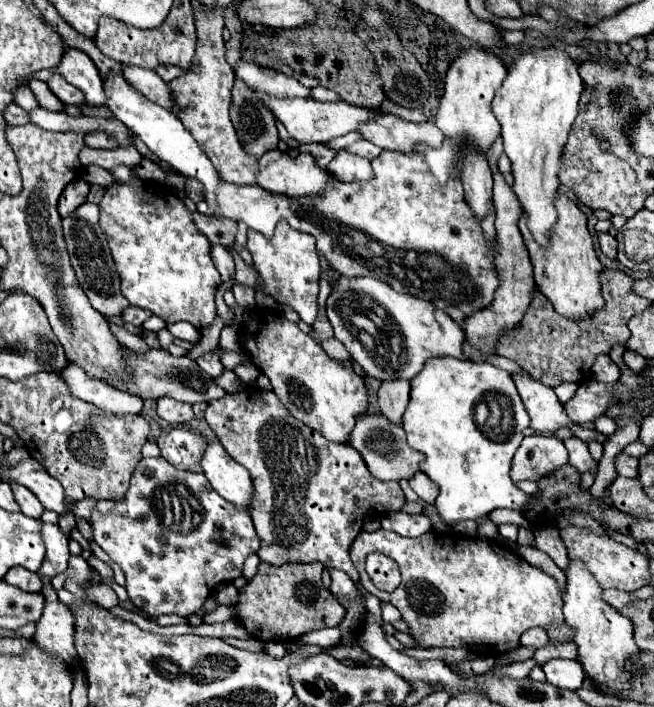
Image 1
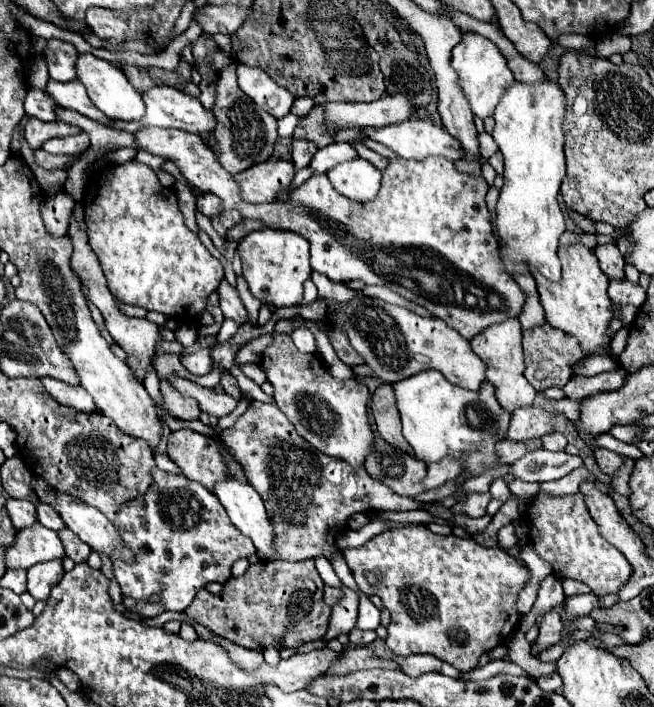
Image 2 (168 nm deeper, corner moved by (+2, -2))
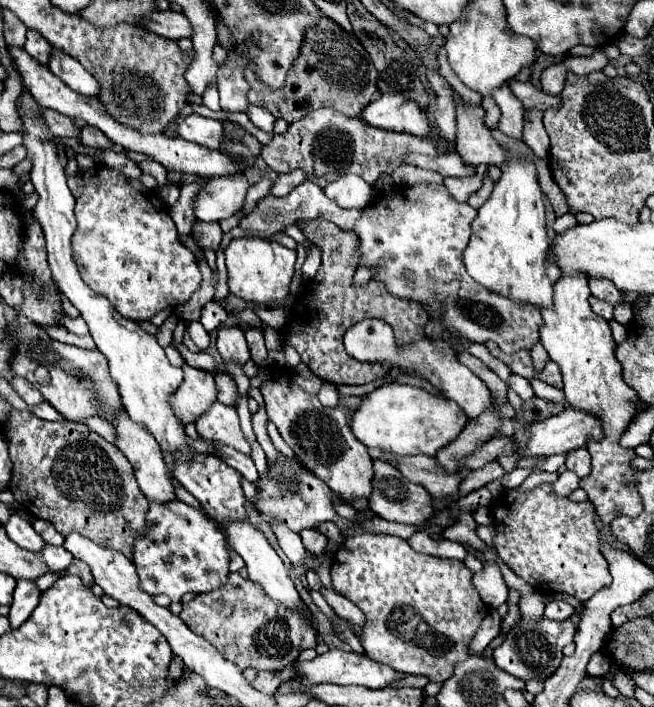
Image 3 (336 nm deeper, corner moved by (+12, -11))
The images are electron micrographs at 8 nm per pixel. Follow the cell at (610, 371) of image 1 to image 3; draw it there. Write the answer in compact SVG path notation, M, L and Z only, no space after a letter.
M590 295L590 297L588 297L588 303L590 303L590 307L592 307L592 311L594 311L596 315L604 317L606 321L612 321L612 311L614 311L614 307L612 307L612 305L608 305L608 303L600 301L600 299L596 299L594 295Z

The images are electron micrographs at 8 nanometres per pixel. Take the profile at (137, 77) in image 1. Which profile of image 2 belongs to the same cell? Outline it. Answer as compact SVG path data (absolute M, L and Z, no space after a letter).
M154 86L148 88L144 92L144 102L146 102L146 118L138 122L125 122L122 120L114 120L112 128L136 133L142 127L156 126L161 128L178 128L178 130L186 130L192 134L204 134L206 130L214 128L214 114L210 110L206 110L194 96L188 96L176 88L170 86Z

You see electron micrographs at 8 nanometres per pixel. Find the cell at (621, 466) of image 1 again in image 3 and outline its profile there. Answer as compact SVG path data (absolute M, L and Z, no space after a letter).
M578 447L570 453L566 453L566 467L568 471L574 471L578 477L586 477L590 473L590 455L584 447Z

